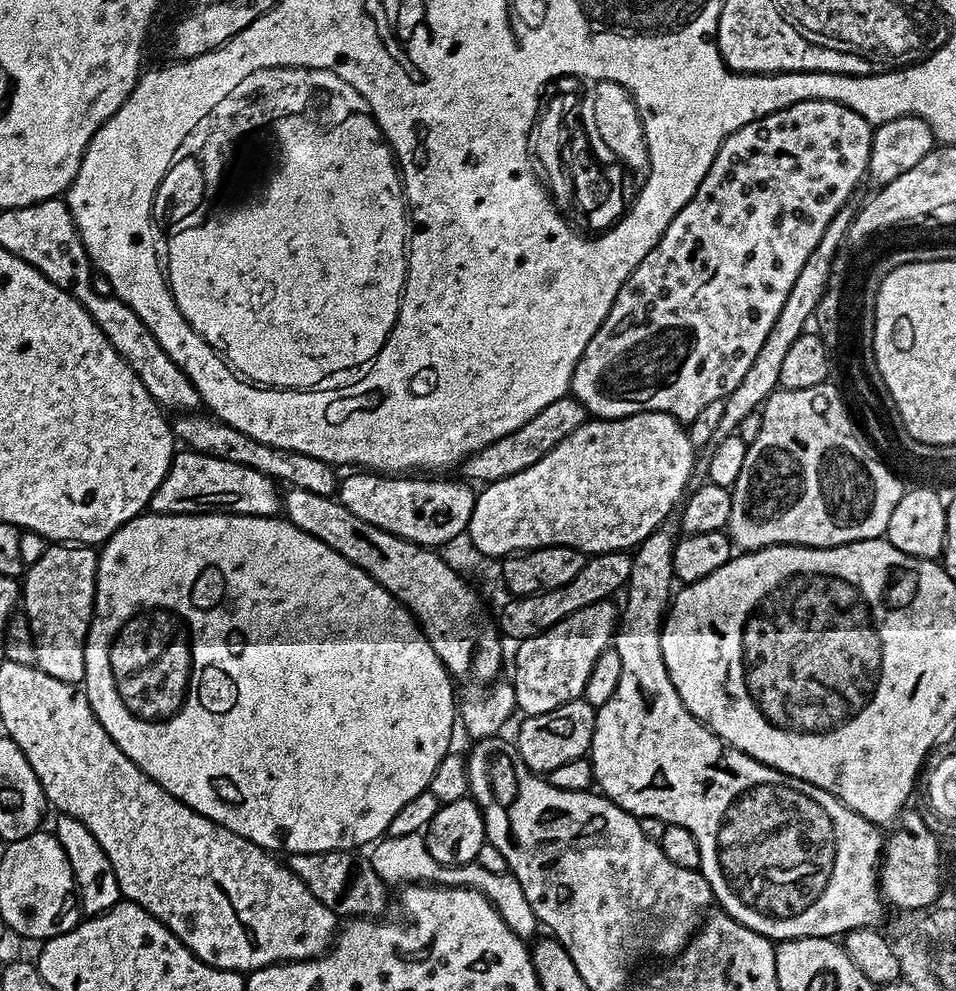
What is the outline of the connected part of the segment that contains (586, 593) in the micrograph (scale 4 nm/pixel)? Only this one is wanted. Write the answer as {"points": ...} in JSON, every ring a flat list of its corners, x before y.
{"points":[[628,550,592,554,588,556,586,566,582,566,582,570,572,581,566,582,566,586,562,586,558,590,543,592,537,596,505,599,504,609,500,612,500,620,498,619,499,631,505,637,513,636,513,641,519,642,550,630,550,626,562,622,562,618,582,610,586,606,594,606,598,602,615,597,615,592,619,588,621,591,630,578,632,557,633,553]]}

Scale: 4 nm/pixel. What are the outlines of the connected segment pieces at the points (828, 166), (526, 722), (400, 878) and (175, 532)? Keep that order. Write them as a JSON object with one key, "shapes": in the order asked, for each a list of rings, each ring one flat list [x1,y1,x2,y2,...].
{"shapes":[[[803,100,794,102,794,106,786,106,782,110,752,120,725,138,714,162,710,162,710,170,706,170,706,178,702,178,698,190,694,190,694,198,690,198,690,202,686,202,686,206,682,206,682,210,674,214,656,248,650,250,650,254,646,254,646,258,638,262,630,278,626,278,622,290,618,290,614,298,614,306,610,306,610,314,606,314,594,338,586,342,582,358,578,358,578,366,574,366,570,394,588,411,589,417,617,420,639,412,665,412,681,422,691,422,705,406,710,406,710,402,723,400,735,390,762,349,791,287,806,263,806,258,818,246,830,220,852,200,852,191,859,186,860,179,865,179,873,131,874,125,862,118,862,114,850,110,850,106,842,106,833,100]],[[581,698,566,702,558,706,558,710,550,710,546,714,524,716,521,721,514,741,520,761,534,773,547,774,558,770,558,766,566,762,581,759,591,749,596,725,596,709]],[[418,832,402,834,401,836,385,835,372,850,373,852,370,852,372,865,385,884,407,886,427,882,450,888,473,888,496,905,506,922,506,926,510,926,510,930,514,930,514,934,518,934,522,938,537,935,535,932,536,928,538,929,538,921,534,910,530,906,530,902,526,902,526,894,522,894,522,886,513,878,511,872,490,874,490,870,482,870,482,866,475,862,470,864,443,864,438,862,430,854,423,835]],[[153,511,135,516,104,541,99,549,96,558,96,597,84,649,86,650,86,674,82,687,98,722,102,722,106,734,110,734,112,741,151,780,158,782,158,786,165,788,174,798,178,798,198,814,210,818,218,826,226,826,226,830,234,830,234,834,254,842,260,848,273,854,360,850,363,849,363,844,371,845,373,842,379,841,387,833,394,814,398,814,398,810,402,810,402,806,406,806,406,802,418,798,418,794,425,792,429,782,434,778,434,770,438,770,438,762,442,762,442,758,448,755,453,747,452,727,455,724,457,727,458,724,458,699,456,700,455,694,452,693,454,680,448,675,438,654,434,654,434,646,430,646,426,634,420,629,416,619,373,576,369,576,367,572,356,564,350,563,346,558,342,558,342,554,330,550,330,546,318,542,318,538,295,528,287,518,230,516,219,512,202,512,195,516,163,516,161,512]]]}

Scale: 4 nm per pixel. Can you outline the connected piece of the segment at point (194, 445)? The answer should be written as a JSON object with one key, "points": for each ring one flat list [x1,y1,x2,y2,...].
{"points":[[204,414,201,420,187,420,187,415,176,416,171,421,172,434,180,440,185,449,202,454,210,454,214,458,222,458,230,462,238,462,238,466,250,466,250,470,258,470,258,474,266,474,271,480,288,488,310,490,310,494,322,494,335,497,338,492,337,469,333,465,322,462,322,458,310,458,310,454,298,454,298,450,282,450,278,446,270,446,258,442,258,438,250,438,237,428,231,428,223,420,211,414]]}

